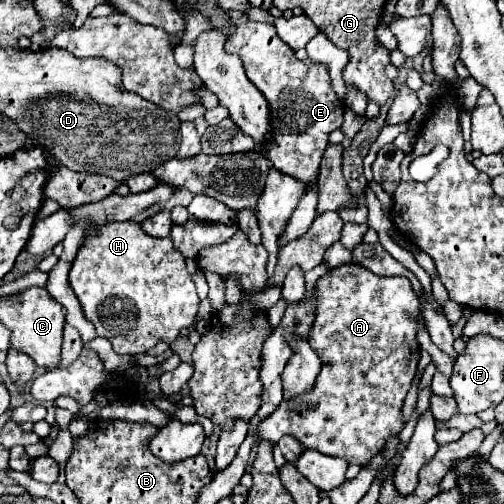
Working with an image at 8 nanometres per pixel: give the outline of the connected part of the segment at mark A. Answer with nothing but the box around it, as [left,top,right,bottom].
[257,262,419,466]

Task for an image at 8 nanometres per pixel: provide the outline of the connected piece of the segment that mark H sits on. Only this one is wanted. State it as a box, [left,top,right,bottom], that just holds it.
[69,220,199,354]

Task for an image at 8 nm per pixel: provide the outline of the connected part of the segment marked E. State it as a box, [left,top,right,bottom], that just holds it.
[225,22,343,182]

